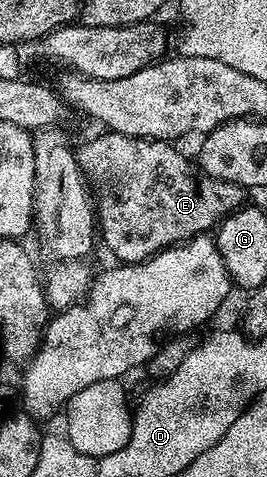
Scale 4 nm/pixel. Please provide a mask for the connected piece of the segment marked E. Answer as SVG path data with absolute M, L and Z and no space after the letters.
M115 131L102 134L106 135L79 146L76 154L83 176L96 188L101 246L103 243L119 264L142 263L166 247L213 232L224 216L247 202L239 184L200 173L191 156L181 155L173 142L130 139Z

